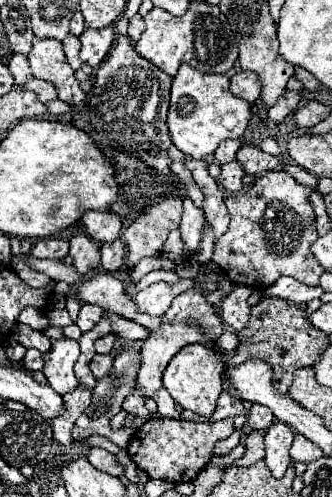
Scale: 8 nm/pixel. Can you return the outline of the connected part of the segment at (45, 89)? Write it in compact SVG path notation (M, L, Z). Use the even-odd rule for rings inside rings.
M31 79L29 83L25 83L25 85L19 85L19 89L33 91L41 103L47 103L47 101L51 101L51 99L57 99L57 91L55 91L55 87L53 87L49 81Z

